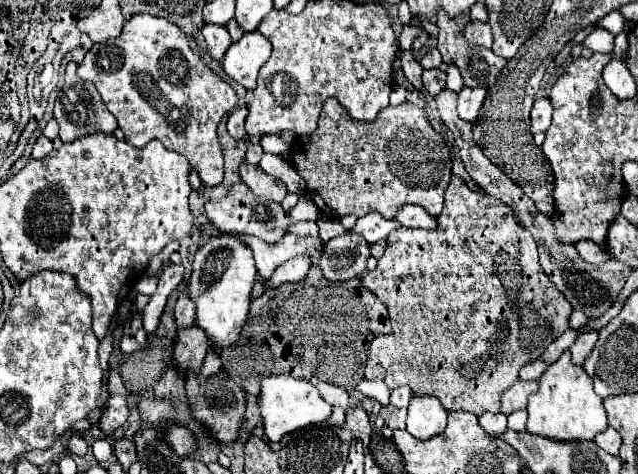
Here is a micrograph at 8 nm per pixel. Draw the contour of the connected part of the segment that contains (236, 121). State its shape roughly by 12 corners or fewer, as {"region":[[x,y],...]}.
{"region":[[246,106],[234,110],[226,122],[228,134],[236,140],[248,136],[244,130]]}

